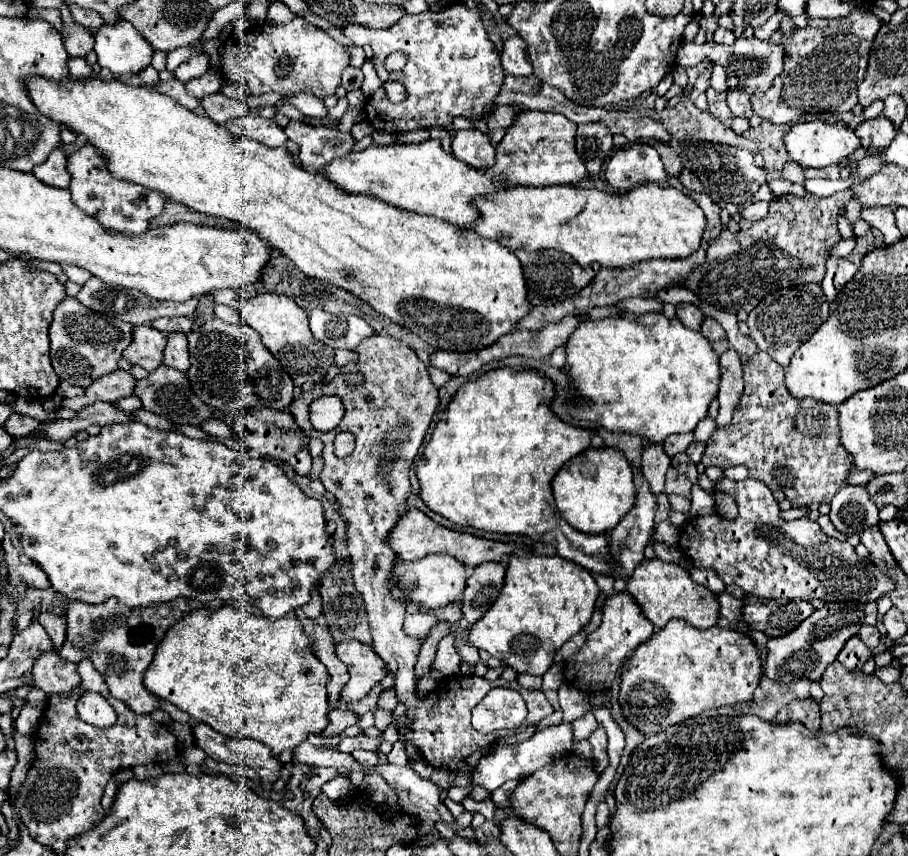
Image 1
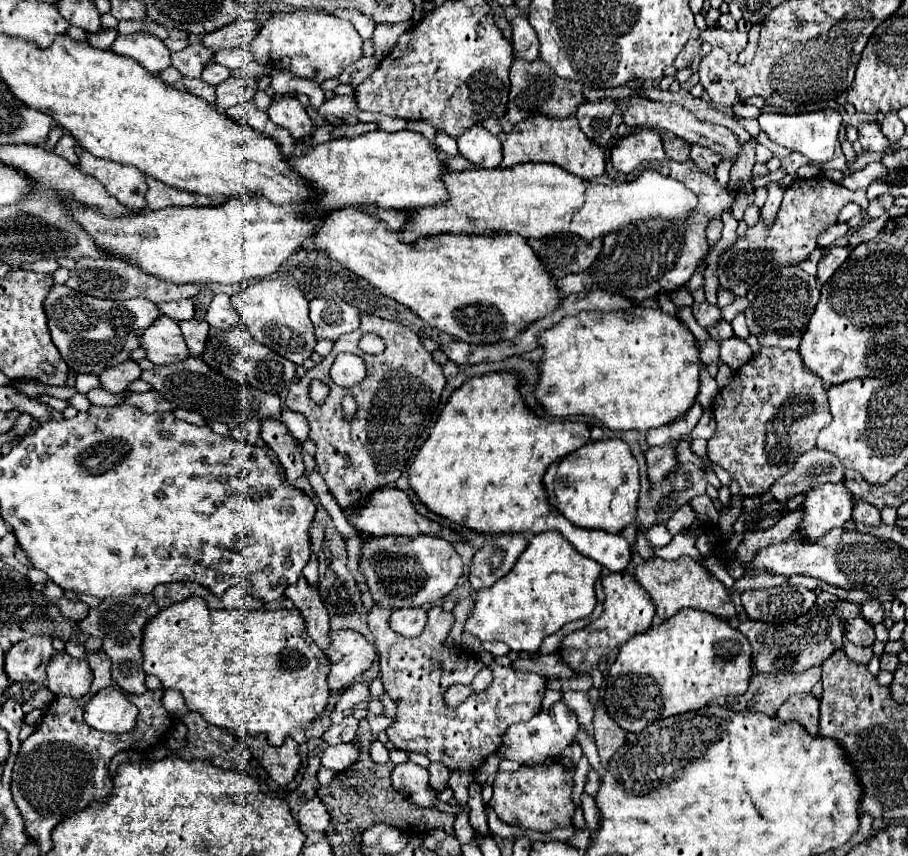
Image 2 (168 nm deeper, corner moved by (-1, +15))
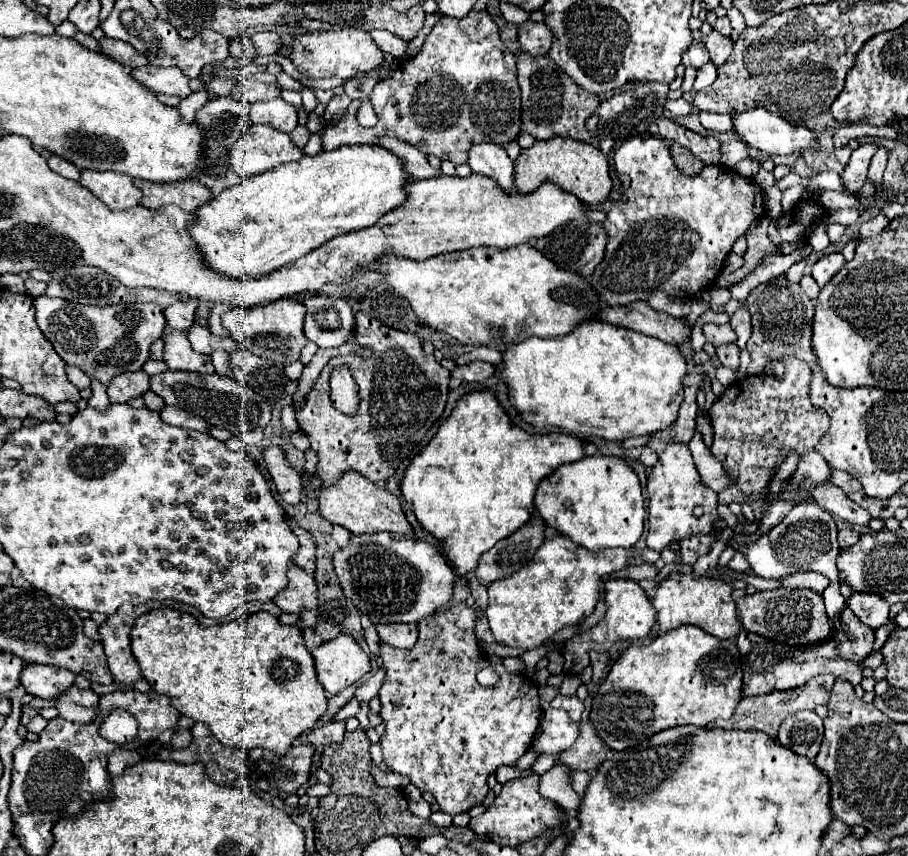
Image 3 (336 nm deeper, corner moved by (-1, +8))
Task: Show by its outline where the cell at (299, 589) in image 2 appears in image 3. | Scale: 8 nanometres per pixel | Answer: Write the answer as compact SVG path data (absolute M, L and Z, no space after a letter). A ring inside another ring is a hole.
M291 564L289 566L289 584L273 598L281 612L295 612L301 620L313 628L317 622L317 584L311 572Z

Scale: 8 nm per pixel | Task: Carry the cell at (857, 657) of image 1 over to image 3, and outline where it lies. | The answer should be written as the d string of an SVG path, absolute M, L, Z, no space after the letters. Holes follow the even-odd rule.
M841 608L839 612L839 628L833 632L833 640L837 640L837 652L841 658L851 662L865 660L873 650L873 628L867 624L861 624L849 608Z

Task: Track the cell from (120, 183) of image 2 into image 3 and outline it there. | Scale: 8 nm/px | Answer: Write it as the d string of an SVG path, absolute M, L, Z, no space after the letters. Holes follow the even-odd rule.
M83 170L79 182L113 210L127 210L141 202L141 190L133 186L133 178L127 174Z

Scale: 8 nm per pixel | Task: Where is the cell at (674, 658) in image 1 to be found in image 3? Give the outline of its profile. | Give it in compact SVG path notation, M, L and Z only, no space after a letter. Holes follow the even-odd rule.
M679 626L667 634L659 634L649 646L631 644L619 658L613 662L605 682L599 686L593 706L591 706L591 724L597 736L611 750L625 750L643 740L649 740L659 730L693 724L705 728L707 724L719 718L731 718L741 696L741 662L735 640L719 640L697 626Z

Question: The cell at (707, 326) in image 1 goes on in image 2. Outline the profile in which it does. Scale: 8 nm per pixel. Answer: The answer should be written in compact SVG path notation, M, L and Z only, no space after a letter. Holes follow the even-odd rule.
M721 319L715 327L709 327L709 329L707 329L707 333L709 333L717 343L721 343L721 341L725 341L725 339L733 337L733 327L731 327L731 323L729 323L729 321Z

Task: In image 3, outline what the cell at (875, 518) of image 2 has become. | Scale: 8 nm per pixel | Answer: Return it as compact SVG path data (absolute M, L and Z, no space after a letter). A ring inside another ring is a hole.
M819 484L815 486L809 496L827 512L841 516L843 520L851 522L853 526L867 526L871 516L867 510L857 506L851 498L845 496L845 492L833 484Z

